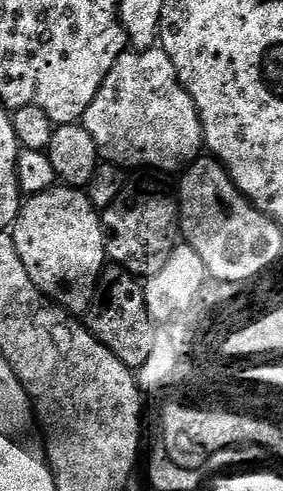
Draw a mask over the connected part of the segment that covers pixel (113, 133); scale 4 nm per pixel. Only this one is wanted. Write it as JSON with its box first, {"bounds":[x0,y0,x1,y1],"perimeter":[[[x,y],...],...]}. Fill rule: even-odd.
{"bounds":[80,45,204,171],"perimeter":[[[158,45],[147,51],[123,51],[108,77],[104,77],[92,105],[88,105],[80,123],[92,141],[98,143],[99,152],[115,165],[131,163],[134,167],[159,167],[162,171],[174,171],[177,167],[182,169],[195,162],[204,147],[202,118],[198,115],[192,97],[178,79],[168,53]]]}

